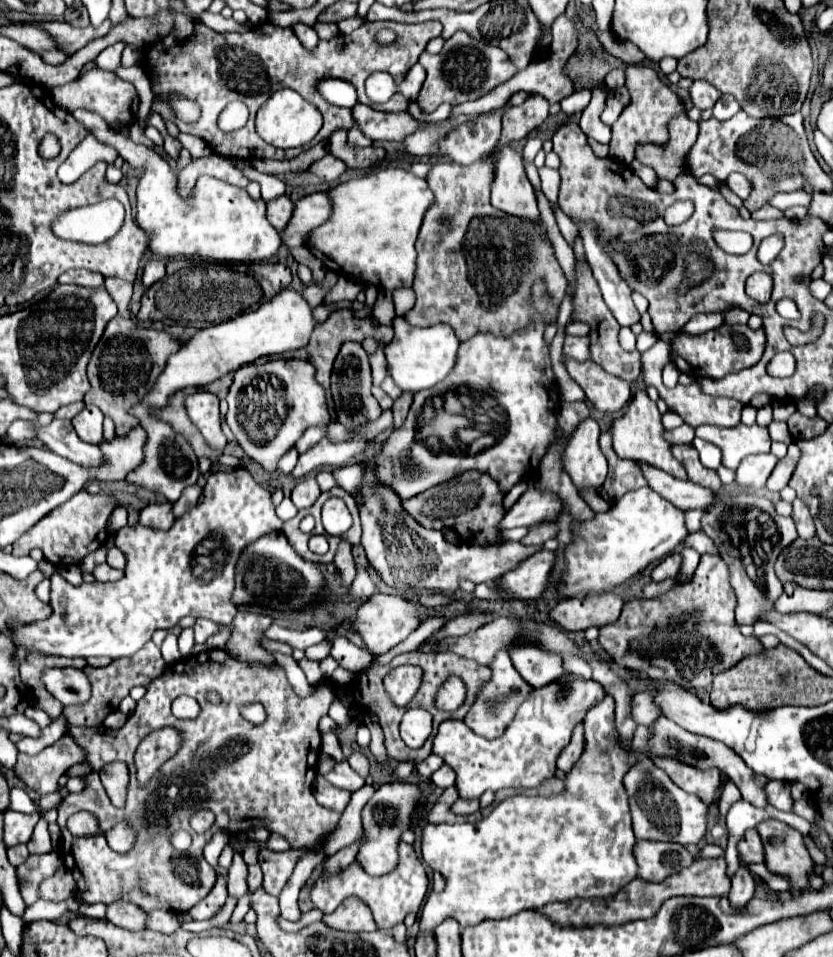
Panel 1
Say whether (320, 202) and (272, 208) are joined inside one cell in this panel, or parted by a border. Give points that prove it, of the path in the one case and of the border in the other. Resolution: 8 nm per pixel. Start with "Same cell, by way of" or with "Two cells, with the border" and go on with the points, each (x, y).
Two cells, with the border (281, 235), (284, 234), (285, 229), (287, 228), (287, 225), (290, 223), (291, 217), (293, 216), (295, 201)

